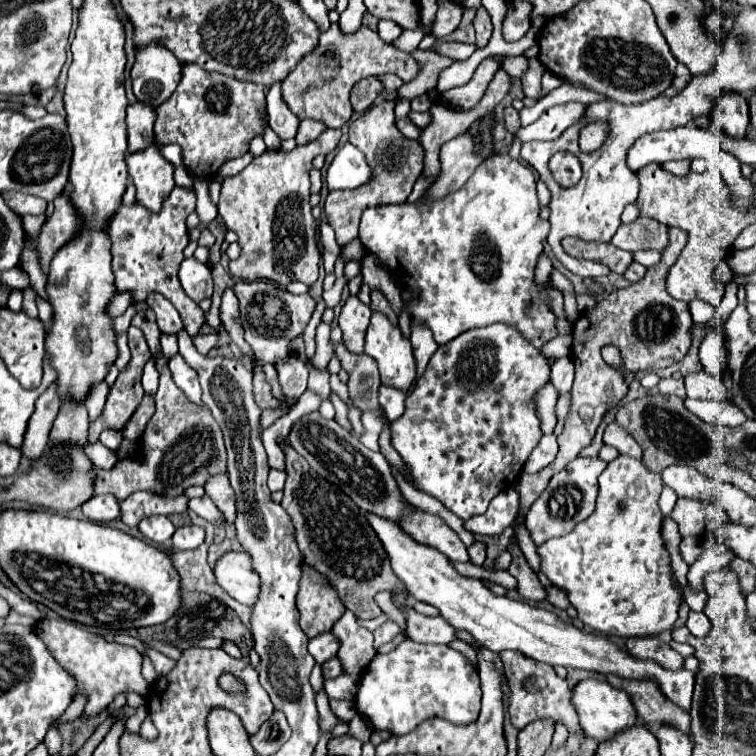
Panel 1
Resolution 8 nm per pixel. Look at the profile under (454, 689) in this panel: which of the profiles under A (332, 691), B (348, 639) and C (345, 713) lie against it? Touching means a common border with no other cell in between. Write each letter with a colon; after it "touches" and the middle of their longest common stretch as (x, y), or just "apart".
A: touches (358, 687)
B: touches (368, 664)
C: touches (355, 708)

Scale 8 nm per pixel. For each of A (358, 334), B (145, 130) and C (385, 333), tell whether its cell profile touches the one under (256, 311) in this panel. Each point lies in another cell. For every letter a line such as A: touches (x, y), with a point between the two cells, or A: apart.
A: apart
B: apart
C: apart

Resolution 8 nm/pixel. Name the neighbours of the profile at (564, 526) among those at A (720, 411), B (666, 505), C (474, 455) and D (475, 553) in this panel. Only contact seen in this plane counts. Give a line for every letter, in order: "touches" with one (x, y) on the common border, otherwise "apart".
A: apart
B: apart
C: apart
D: apart

